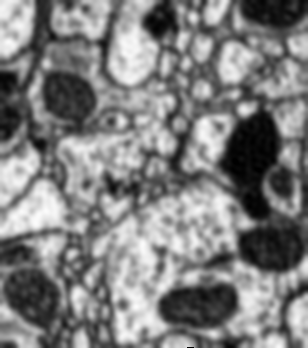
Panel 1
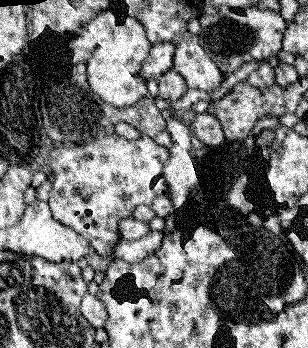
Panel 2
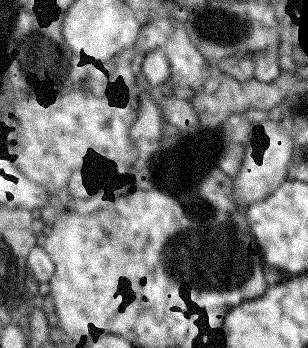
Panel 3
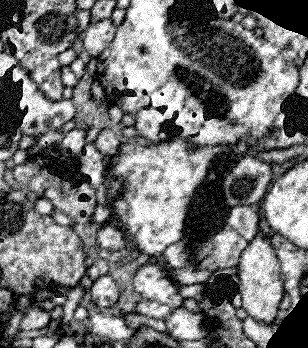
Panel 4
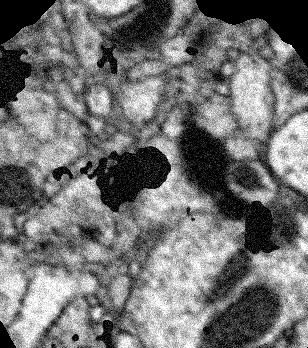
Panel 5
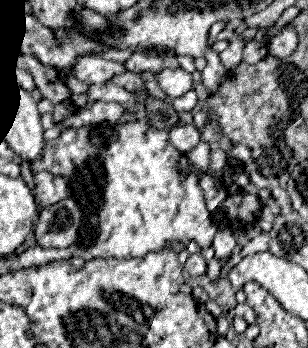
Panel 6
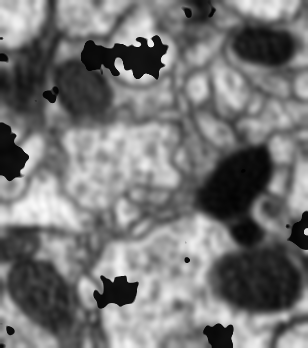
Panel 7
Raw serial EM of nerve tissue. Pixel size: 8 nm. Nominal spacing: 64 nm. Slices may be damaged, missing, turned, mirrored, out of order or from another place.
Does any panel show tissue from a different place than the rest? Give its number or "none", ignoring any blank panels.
none

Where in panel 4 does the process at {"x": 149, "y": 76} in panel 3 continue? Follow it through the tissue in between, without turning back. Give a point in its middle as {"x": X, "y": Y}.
{"x": 105, "y": 291}

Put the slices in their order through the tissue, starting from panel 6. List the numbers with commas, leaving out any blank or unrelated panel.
6, 4, 5, 1, 7, 3, 2

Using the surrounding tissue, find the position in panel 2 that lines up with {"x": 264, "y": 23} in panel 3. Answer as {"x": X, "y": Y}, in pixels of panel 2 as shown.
{"x": 277, "y": 26}

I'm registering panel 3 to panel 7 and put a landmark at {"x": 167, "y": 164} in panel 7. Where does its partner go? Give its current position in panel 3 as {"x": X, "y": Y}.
{"x": 123, "y": 139}

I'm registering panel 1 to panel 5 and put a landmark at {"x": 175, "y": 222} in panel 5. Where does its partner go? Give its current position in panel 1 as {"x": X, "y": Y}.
{"x": 199, "y": 186}

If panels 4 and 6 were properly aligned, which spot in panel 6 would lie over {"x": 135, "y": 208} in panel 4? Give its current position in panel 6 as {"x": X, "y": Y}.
{"x": 162, "y": 171}

